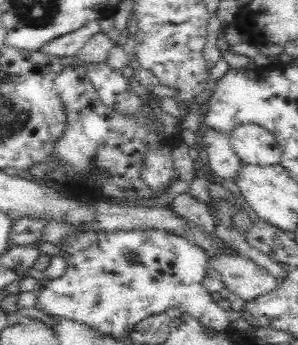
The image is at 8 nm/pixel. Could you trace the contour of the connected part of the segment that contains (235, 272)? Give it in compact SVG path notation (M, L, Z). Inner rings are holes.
M239 255L210 257L207 267L217 271L223 286L245 302L266 295L281 285L264 267Z

